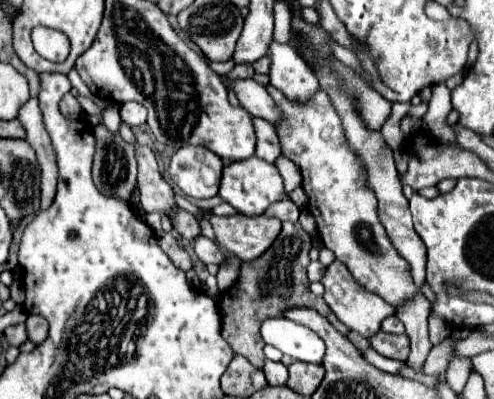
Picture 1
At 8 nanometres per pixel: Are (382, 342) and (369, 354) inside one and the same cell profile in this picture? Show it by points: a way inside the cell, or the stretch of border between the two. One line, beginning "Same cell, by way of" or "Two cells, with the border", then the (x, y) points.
Two cells, with the border (369, 347), (374, 349), (374, 351), (380, 353), (380, 355), (387, 357), (388, 359), (397, 360), (397, 362), (406, 362)

